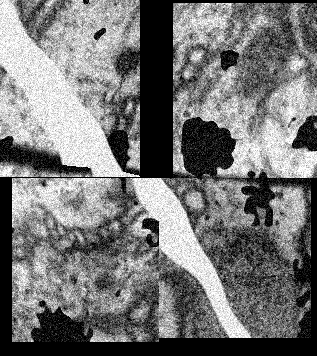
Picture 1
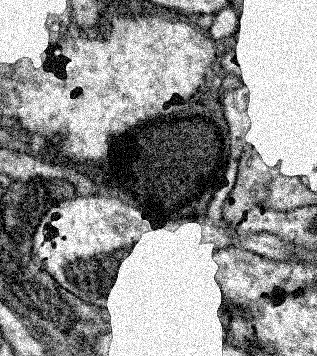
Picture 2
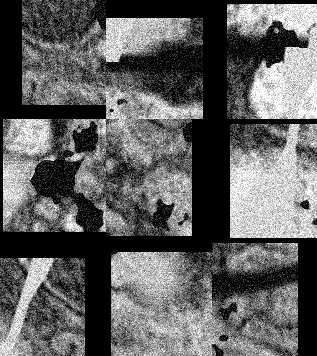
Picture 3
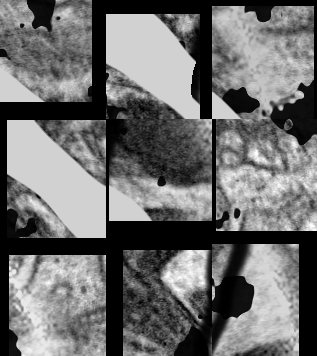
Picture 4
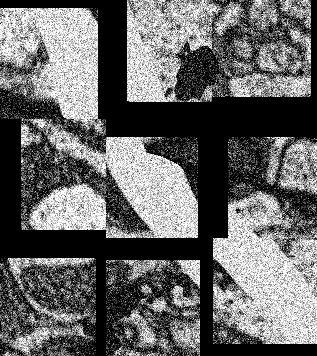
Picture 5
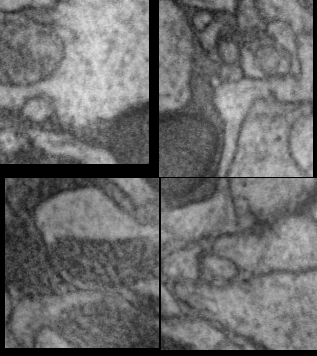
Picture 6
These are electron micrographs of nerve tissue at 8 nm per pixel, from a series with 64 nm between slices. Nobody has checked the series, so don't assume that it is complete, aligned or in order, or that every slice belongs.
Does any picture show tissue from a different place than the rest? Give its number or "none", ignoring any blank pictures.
1

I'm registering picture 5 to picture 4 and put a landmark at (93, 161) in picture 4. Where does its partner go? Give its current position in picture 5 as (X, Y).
(160, 310)

